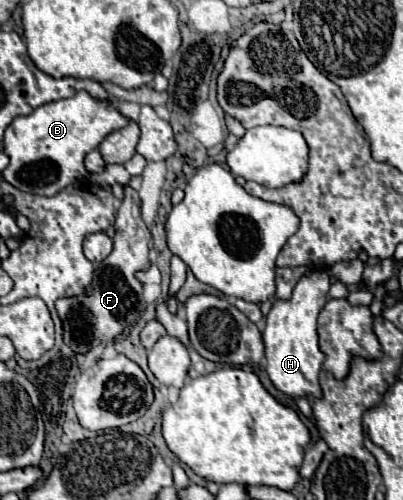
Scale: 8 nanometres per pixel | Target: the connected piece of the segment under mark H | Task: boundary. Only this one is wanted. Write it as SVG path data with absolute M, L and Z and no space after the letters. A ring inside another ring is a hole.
M314 271L304 275L288 301L274 301L270 313L266 315L266 329L262 333L264 349L266 349L266 373L274 387L284 395L298 399L298 397L320 397L322 389L318 383L318 373L324 361L324 353L318 347L318 333L316 333L316 319L326 305L330 289L330 275L326 271Z

